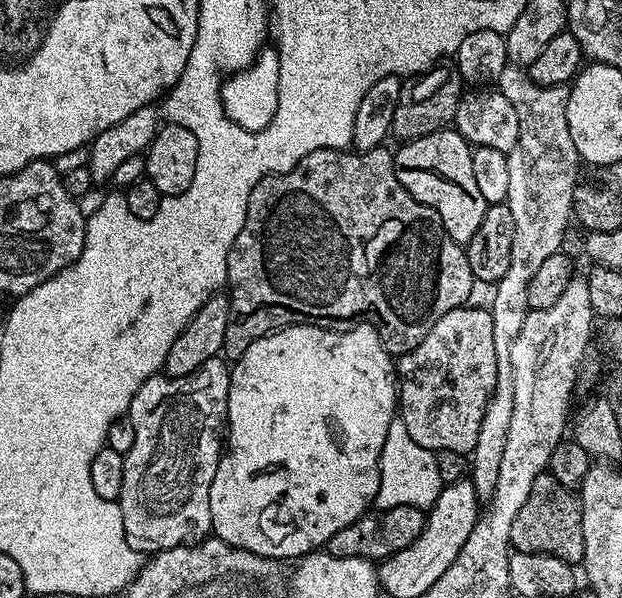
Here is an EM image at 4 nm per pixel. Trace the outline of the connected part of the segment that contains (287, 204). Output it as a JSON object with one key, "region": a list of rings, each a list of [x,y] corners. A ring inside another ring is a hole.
{"region":[[[385,146],[374,147],[370,151],[355,151],[353,149],[316,149],[316,153],[308,153],[292,169],[280,171],[273,175],[266,175],[252,189],[252,197],[248,197],[248,209],[246,210],[246,223],[240,229],[232,249],[228,253],[226,262],[226,281],[228,284],[228,298],[230,301],[230,316],[228,317],[228,329],[224,337],[222,351],[227,360],[239,359],[260,337],[277,331],[279,327],[293,327],[295,323],[309,323],[311,325],[350,325],[355,321],[369,323],[378,328],[382,344],[391,356],[407,355],[452,309],[468,304],[469,294],[472,293],[475,281],[472,269],[468,265],[468,257],[463,244],[452,241],[452,237],[444,229],[436,209],[416,201],[404,185],[396,177],[394,168],[394,156]]]}

